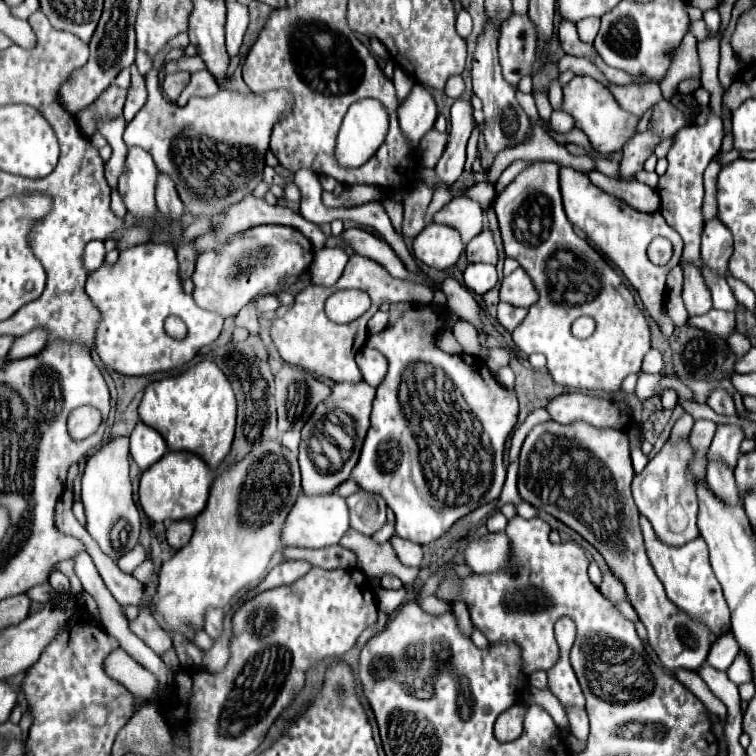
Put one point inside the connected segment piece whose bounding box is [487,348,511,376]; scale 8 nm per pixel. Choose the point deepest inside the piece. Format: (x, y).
(499, 356)

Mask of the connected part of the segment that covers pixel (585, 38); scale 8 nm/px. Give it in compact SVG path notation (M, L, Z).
M591 16L576 23L579 38L585 43L593 43L599 32L599 18Z

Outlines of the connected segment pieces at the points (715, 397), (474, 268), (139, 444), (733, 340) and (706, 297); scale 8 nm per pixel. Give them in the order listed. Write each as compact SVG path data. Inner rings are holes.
M715 388L707 400L707 404L721 416L737 416L737 410L735 410L735 402L731 398L731 394L723 388Z
M469 264L463 272L465 286L475 294L485 294L497 284L497 270L491 264Z
M139 422L131 432L131 456L137 462L137 466L141 470L147 470L165 452L167 452L167 444L163 436L159 436L159 432L155 432L151 426Z
M735 332L735 334L733 334L729 340L727 340L727 344L731 346L731 352L735 354L735 358L745 356L745 354L749 352L749 348L751 348L749 340L747 340L743 334L739 334L739 332Z
M685 266L685 286L683 286L683 302L689 312L689 318L707 314L713 304L711 304L711 294L707 292L707 286L703 284L703 278L699 278L699 272L695 266Z

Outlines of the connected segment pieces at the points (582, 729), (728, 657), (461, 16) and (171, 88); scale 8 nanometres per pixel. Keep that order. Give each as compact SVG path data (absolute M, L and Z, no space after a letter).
M569 708L567 710L569 712L569 724L571 724L571 732L577 736L577 738L581 738L581 740L587 740L587 736L589 736L589 720L587 720L587 712L585 712L585 708Z
M727 632L727 634L719 636L719 640L713 642L709 656L707 656L707 664L717 670L727 670L737 654L739 654L739 644L737 644L733 632Z
M461 8L461 12L457 14L457 32L459 32L459 36L467 38L471 34L471 26L473 26L473 22L471 22L469 12L465 8Z
M175 72L175 74L167 74L165 76L161 87L163 92L169 96L171 102L175 102L179 98L179 94L189 84L189 78L191 78L189 72Z

